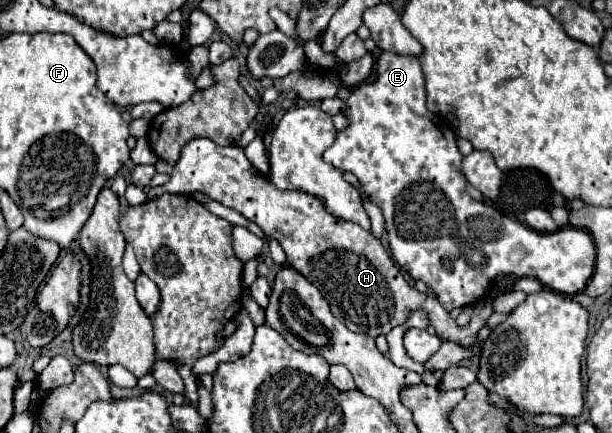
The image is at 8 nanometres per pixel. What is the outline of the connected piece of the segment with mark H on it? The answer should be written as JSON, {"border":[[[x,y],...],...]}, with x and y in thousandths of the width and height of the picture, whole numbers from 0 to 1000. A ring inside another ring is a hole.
{"border":[[[340,319],[307,328],[297,342],[297,365],[281,393],[278,420],[265,430],[265,443],[301,453],[333,443],[392,490],[402,508],[422,517],[438,550],[458,559],[471,591],[471,610],[526,674],[542,725],[575,767],[595,767],[614,781],[634,771],[644,753],[660,748],[676,716],[693,716],[703,748],[712,758],[716,781],[771,799],[784,753],[807,721],[801,697],[781,697],[771,711],[768,748],[752,758],[709,684],[690,679],[663,651],[654,619],[644,614],[637,587],[611,540],[592,531],[582,513],[542,503],[526,467],[507,448],[454,439],[441,411],[425,411],[425,402],[412,393],[412,374],[399,365],[399,346],[389,337],[356,337]]]}

